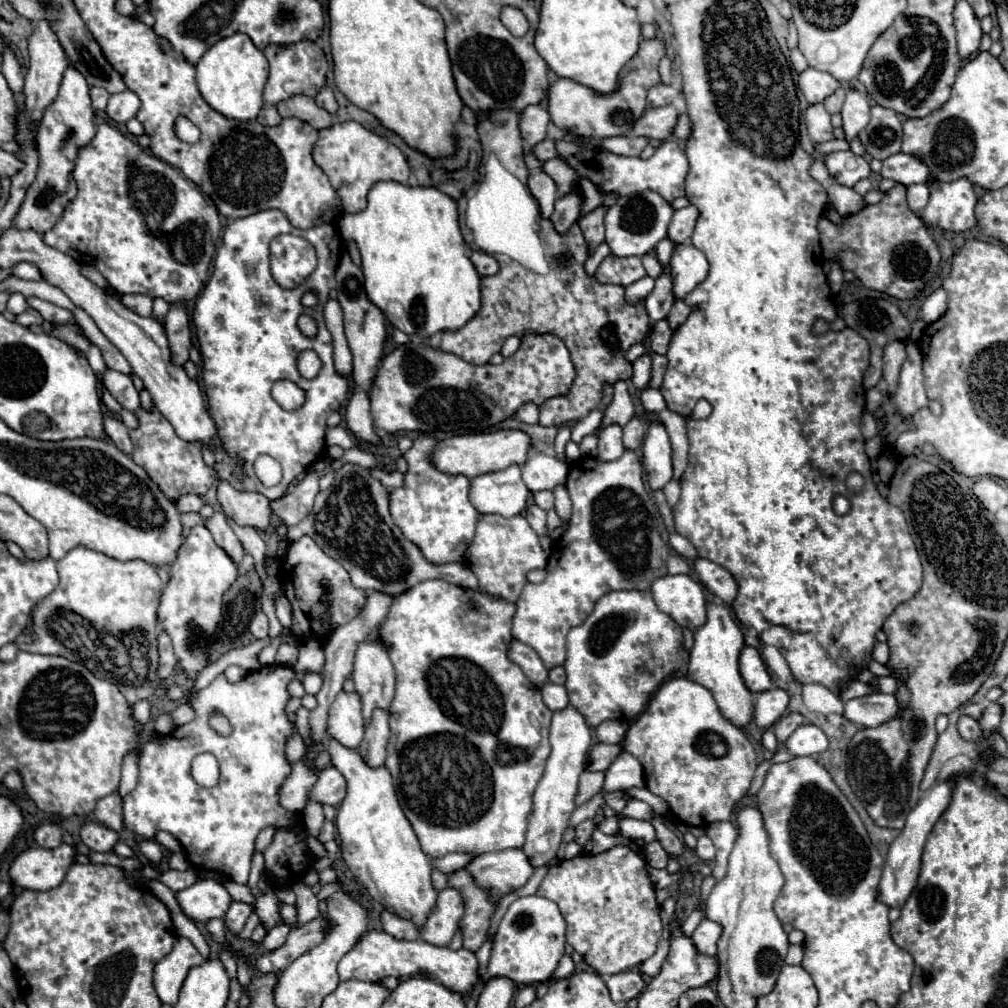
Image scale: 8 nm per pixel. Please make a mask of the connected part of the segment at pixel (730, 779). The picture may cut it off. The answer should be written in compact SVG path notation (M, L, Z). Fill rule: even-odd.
M683 676L669 678L665 684L661 684L661 688L647 704L645 712L629 726L623 740L623 750L633 754L643 764L647 788L653 794L661 796L675 816L679 816L683 822L691 826L703 828L719 820L731 820L735 804L749 790L753 772L757 768L753 744L749 736L743 732L743 728L731 724L721 716L707 688Z

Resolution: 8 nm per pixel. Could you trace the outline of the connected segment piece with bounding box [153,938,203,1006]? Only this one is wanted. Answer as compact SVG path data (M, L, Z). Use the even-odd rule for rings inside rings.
M179 938L173 946L173 950L155 964L153 970L153 986L163 1004L175 1004L181 984L189 972L191 966L197 966L203 962L203 956L197 952L197 948L187 938Z

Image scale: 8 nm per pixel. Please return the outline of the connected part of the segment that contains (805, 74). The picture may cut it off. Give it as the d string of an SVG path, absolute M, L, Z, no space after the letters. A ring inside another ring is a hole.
M807 68L799 74L799 88L809 104L819 104L839 88L839 82L827 72Z

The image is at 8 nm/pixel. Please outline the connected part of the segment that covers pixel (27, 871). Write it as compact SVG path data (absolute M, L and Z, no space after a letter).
M61 844L53 850L35 846L13 860L9 876L13 884L25 890L51 890L63 882L73 858L75 852L69 844Z

